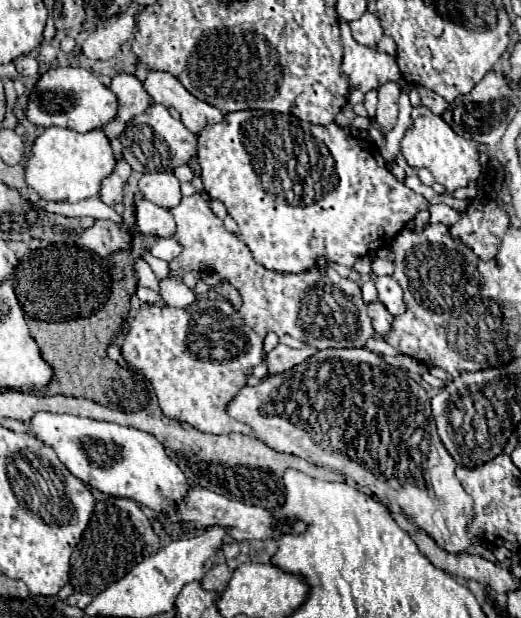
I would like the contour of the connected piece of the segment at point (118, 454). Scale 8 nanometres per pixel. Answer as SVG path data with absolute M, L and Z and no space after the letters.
M38 412L30 420L30 432L50 444L62 464L88 486L110 496L142 502L154 512L170 510L170 504L182 498L190 486L182 470L166 456L162 444L148 432L82 416L50 412Z

